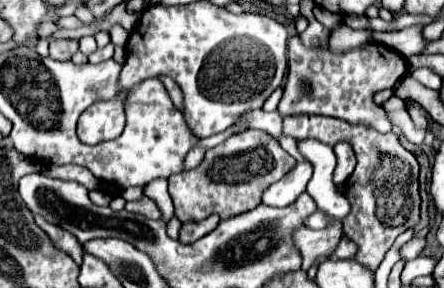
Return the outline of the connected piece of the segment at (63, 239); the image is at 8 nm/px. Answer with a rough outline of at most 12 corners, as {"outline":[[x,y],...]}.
{"outline":[[44,223],[36,225],[50,237],[56,249],[82,265],[80,243],[68,231]]}

